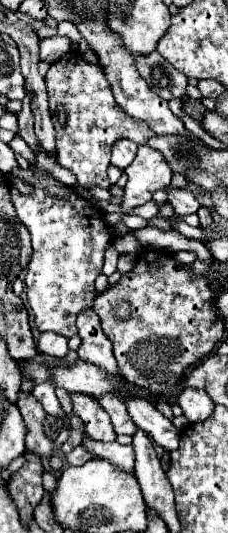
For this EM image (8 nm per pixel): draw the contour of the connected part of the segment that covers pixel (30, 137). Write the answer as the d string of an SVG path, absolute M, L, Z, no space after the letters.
M24 97L22 103L24 103L22 111L16 115L18 117L18 125L20 125L20 133L18 135L30 145L32 151L38 151L40 143L36 141L36 135L32 133L32 129L34 129L34 117L32 117L32 111L30 111L30 99Z

